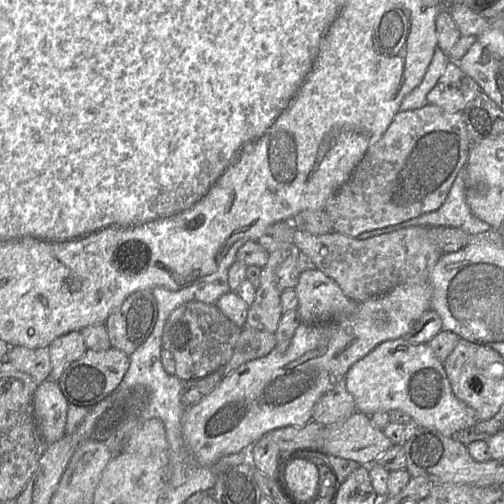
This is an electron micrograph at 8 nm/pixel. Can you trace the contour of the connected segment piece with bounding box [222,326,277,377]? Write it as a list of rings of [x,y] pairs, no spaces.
[[[241,327],[230,361],[222,368],[223,376],[251,360],[268,355],[276,347],[275,333],[260,331],[251,327]]]

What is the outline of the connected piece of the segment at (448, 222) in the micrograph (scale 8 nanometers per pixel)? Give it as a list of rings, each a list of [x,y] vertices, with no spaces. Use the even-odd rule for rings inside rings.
[[[466,168],[458,173],[442,206],[433,212],[425,213],[411,220],[361,233],[356,238],[368,239],[408,227],[452,227],[471,236],[489,231],[491,226],[477,218],[471,211],[465,197]]]

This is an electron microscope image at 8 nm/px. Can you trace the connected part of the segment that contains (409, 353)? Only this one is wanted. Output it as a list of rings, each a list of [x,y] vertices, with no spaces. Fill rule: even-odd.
[[[404,338],[384,341],[355,362],[344,379],[347,390],[354,398],[356,410],[369,417],[376,412],[399,410],[408,414],[419,426],[436,430],[449,437],[478,422],[475,412],[453,394],[443,363],[437,359],[428,344],[412,345]]]

